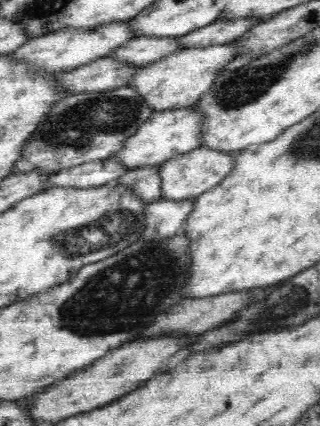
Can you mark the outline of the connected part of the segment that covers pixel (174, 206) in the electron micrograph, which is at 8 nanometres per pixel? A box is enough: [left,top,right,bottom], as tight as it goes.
[140,199,195,239]

